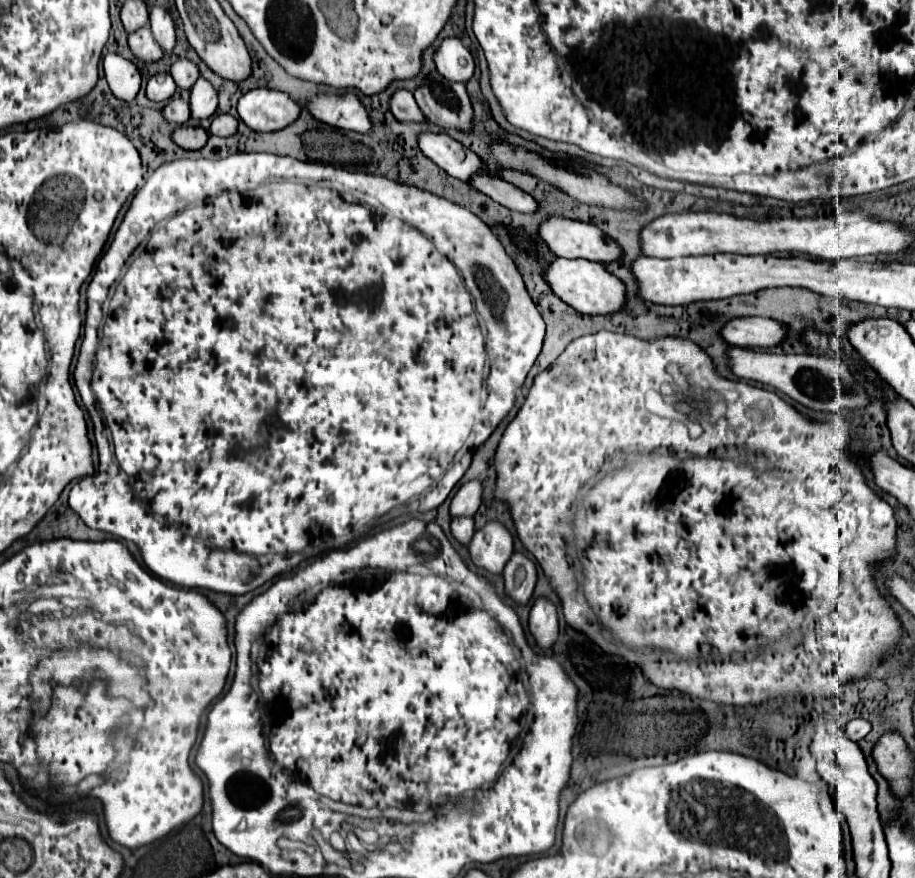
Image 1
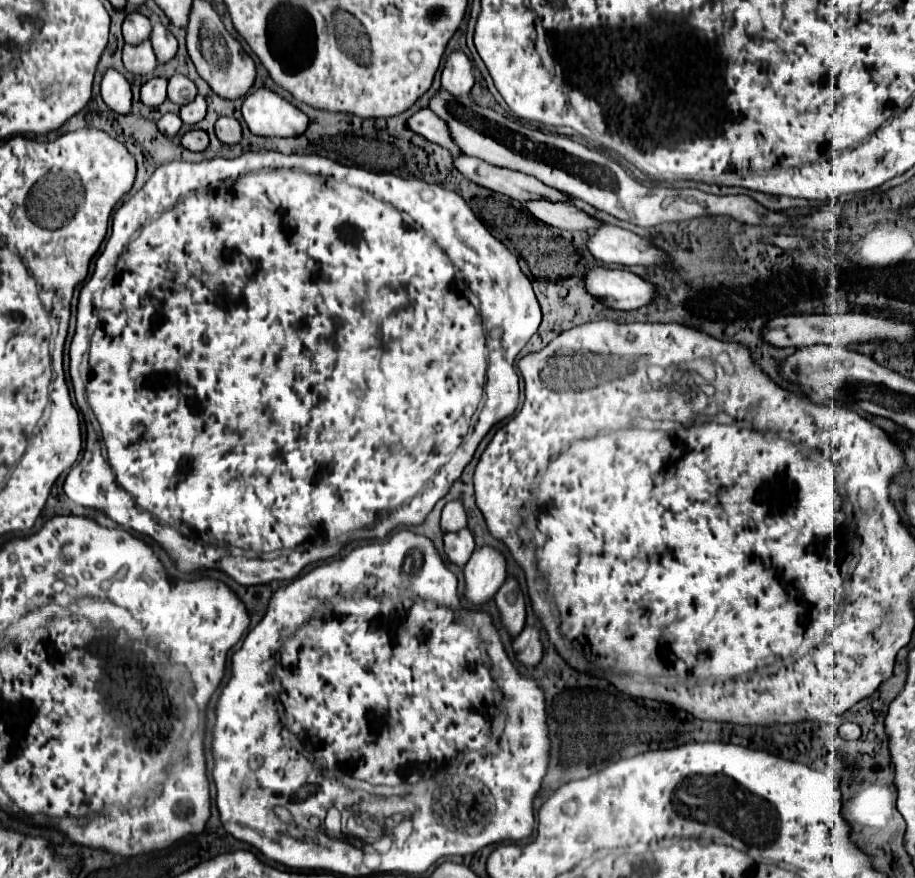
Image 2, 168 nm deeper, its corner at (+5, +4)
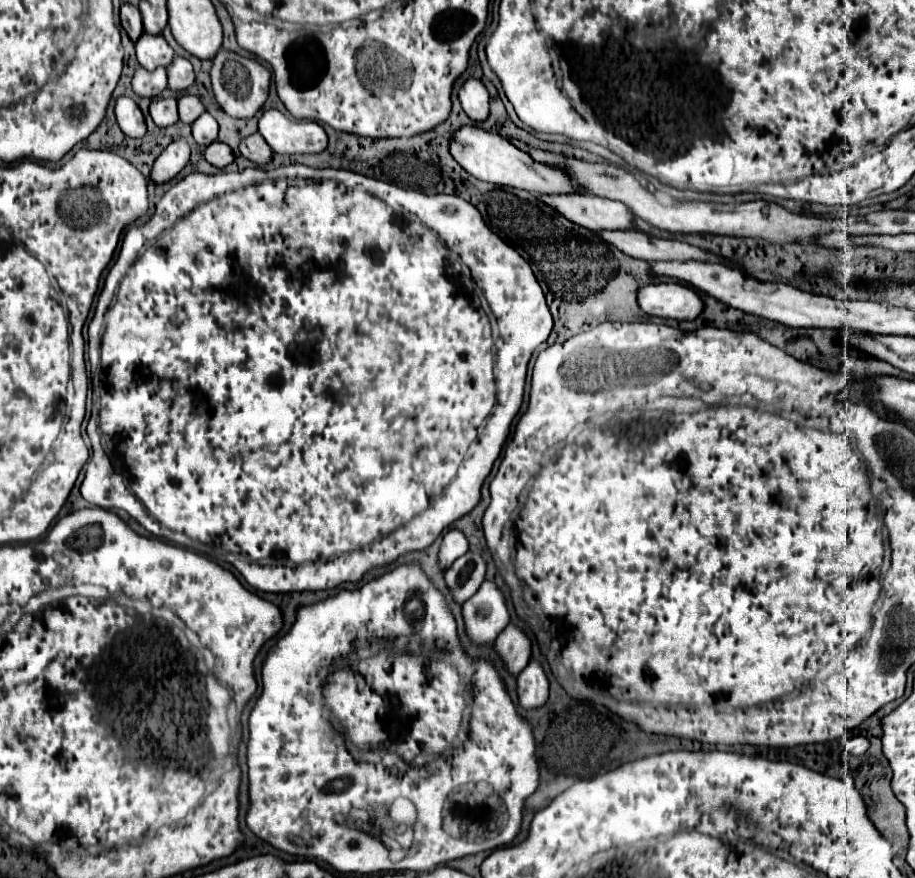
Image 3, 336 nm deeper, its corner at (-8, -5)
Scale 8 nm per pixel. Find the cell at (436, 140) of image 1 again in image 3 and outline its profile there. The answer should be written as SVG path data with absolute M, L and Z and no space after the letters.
M538 195L538 199L564 215L564 219L582 225L590 231L598 229L630 229L632 213L618 201L590 195Z

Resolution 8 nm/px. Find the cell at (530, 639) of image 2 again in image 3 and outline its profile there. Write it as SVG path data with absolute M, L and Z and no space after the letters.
M530 659L530 663L518 675L518 701L526 709L540 707L548 701L548 677L540 661Z

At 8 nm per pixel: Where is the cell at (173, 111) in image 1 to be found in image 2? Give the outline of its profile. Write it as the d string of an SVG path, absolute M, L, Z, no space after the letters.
M165 114L165 116L157 122L161 134L165 134L167 138L177 136L177 132L181 130L181 124L183 124L183 122L181 122L181 118L179 118L177 114Z

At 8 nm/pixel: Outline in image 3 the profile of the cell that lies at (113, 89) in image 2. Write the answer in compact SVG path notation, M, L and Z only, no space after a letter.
M120 95L116 99L116 119L120 129L128 135L128 137L142 137L146 133L146 123L144 123L144 115L138 107L138 103L128 97L128 95Z

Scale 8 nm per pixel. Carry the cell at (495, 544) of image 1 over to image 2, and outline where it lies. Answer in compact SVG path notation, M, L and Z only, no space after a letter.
M479 548L463 568L465 598L473 604L487 604L507 578L505 558L493 548Z

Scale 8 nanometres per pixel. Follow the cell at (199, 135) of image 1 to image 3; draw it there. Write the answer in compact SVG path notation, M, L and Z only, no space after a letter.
M216 141L214 145L206 147L204 149L204 159L216 167L226 167L234 161L234 155L232 155L232 149L226 145L226 143L220 143Z

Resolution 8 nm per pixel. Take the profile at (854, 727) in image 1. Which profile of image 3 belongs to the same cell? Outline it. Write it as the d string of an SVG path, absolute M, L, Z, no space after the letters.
M862 735L852 737L852 739L848 741L848 751L850 751L852 755L862 755L862 753L866 753L868 747L870 747L870 743L868 743L868 739L862 737Z

